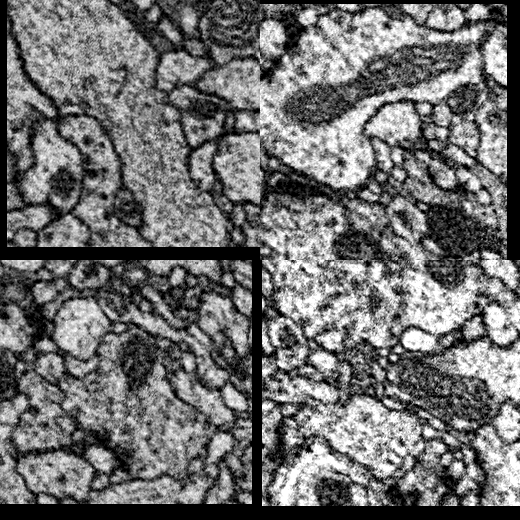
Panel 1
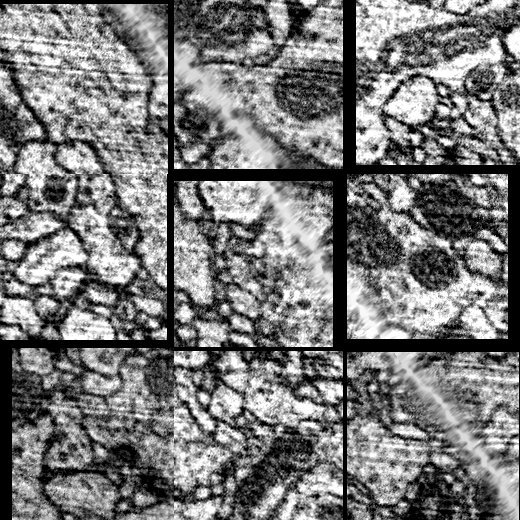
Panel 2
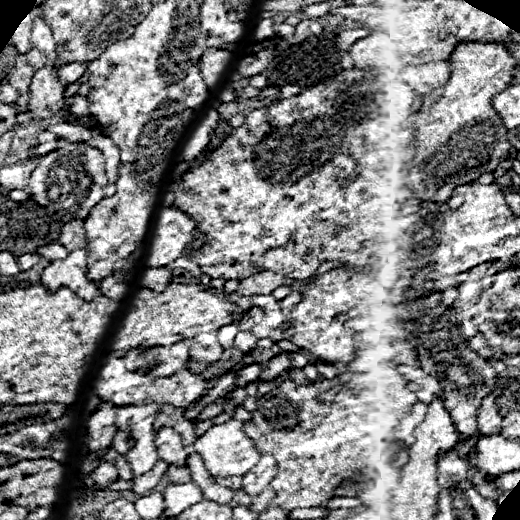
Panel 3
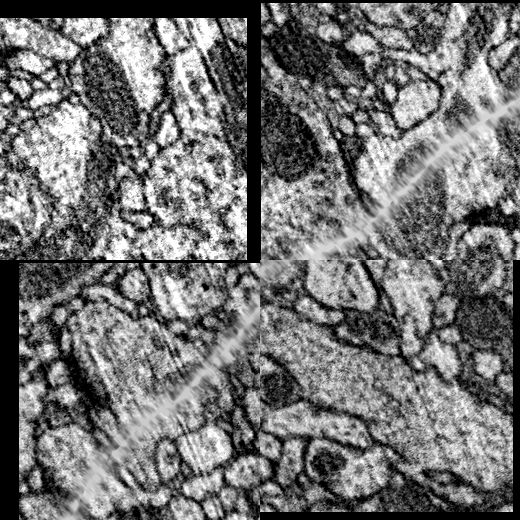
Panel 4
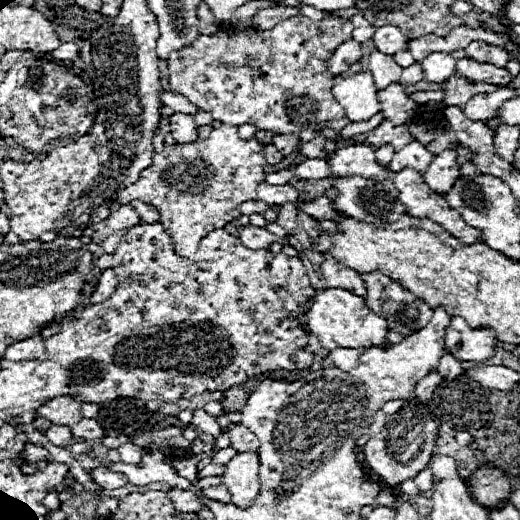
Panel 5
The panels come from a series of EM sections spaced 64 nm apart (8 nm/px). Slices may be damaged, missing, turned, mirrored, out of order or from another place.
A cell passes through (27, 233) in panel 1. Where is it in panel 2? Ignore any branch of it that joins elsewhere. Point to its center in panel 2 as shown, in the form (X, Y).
(10, 250)

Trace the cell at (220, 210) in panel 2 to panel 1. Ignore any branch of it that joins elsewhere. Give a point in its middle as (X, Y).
(252, 170)

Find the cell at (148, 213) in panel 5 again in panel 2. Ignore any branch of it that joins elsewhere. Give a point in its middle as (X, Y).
(308, 390)

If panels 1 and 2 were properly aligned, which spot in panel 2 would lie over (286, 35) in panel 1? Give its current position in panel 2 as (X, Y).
(289, 20)

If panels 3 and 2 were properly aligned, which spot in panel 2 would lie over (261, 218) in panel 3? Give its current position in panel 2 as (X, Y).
(298, 263)

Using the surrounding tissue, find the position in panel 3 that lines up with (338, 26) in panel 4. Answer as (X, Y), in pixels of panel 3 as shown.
(278, 21)

